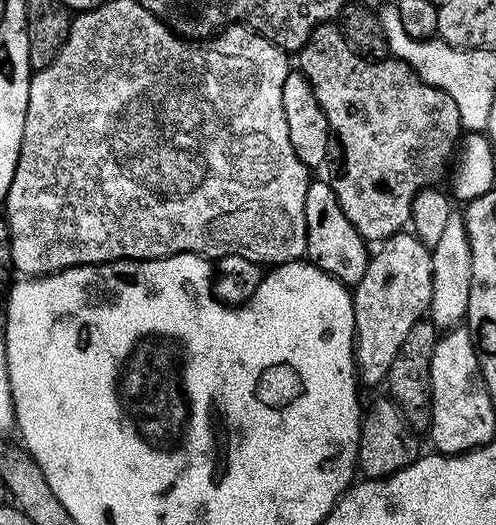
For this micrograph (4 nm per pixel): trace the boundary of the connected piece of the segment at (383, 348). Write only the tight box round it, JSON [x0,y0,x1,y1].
[353,231,432,387]

